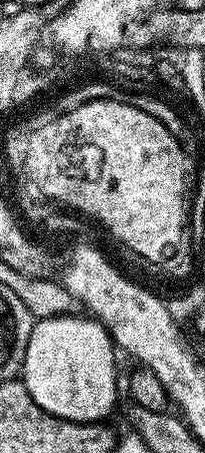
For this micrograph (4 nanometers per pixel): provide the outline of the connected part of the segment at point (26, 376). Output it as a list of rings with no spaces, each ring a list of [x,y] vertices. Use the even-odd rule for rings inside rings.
[[[77,317],[43,318],[34,325],[31,340],[27,340],[25,363],[21,365],[20,377],[35,403],[51,417],[64,421],[104,423],[117,402],[118,351],[108,330],[95,317]]]

